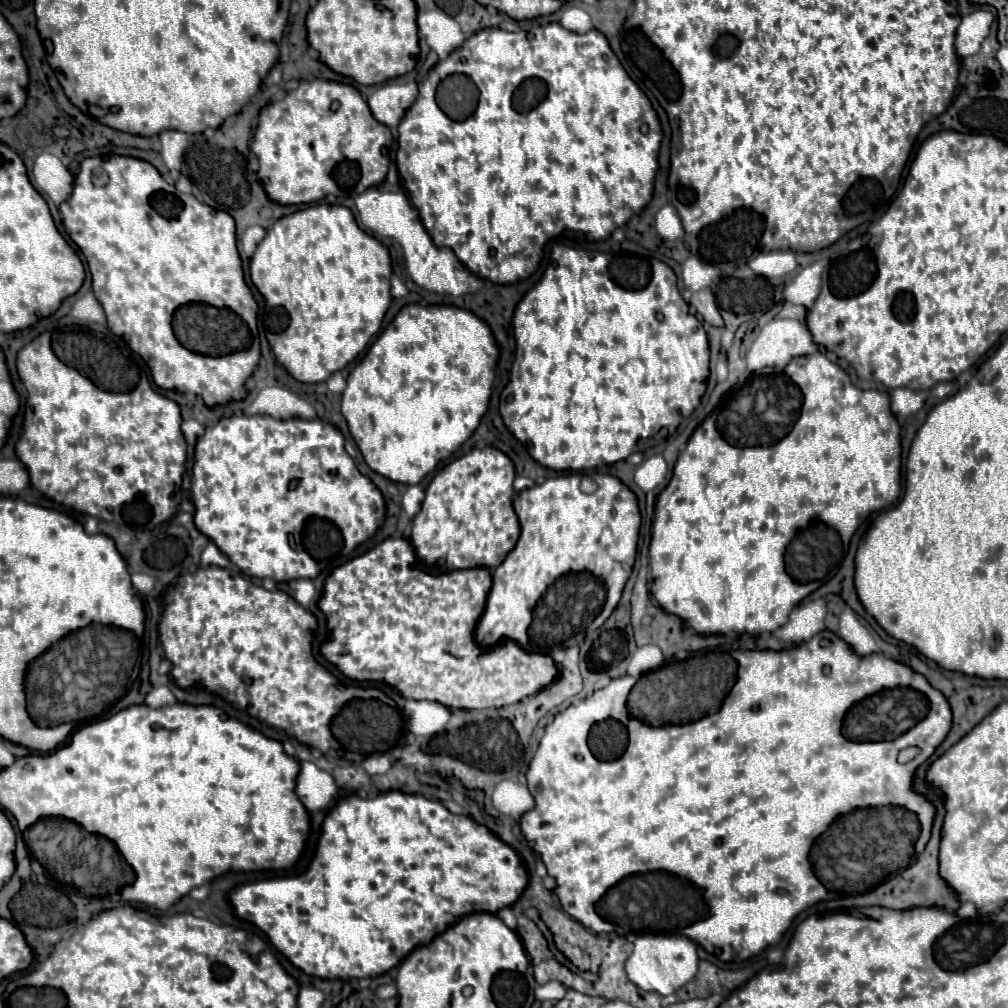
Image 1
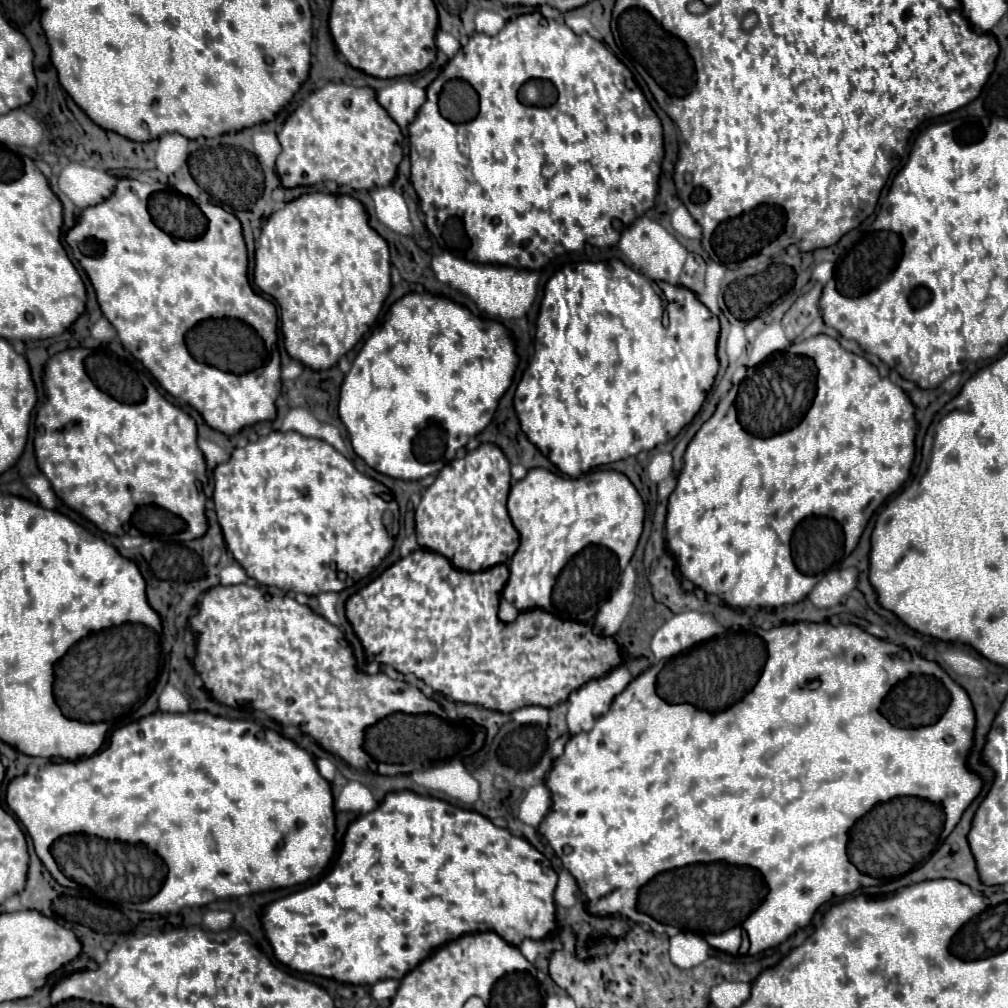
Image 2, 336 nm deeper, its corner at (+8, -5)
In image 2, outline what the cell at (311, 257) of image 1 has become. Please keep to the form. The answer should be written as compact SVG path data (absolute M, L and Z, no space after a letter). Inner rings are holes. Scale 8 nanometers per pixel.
M310 192L276 210L262 228L256 244L256 286L270 294L282 312L282 332L292 358L314 370L332 368L340 356L352 350L372 330L390 292L388 242L368 224L366 208L352 196Z

